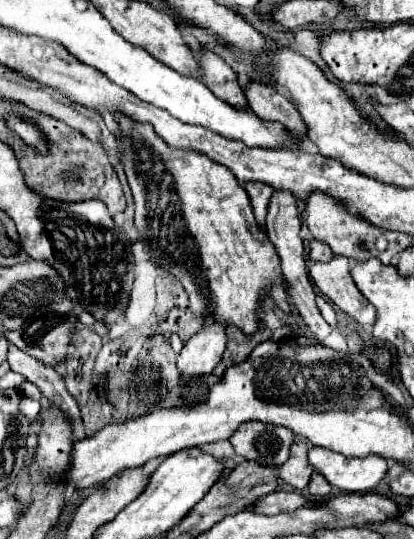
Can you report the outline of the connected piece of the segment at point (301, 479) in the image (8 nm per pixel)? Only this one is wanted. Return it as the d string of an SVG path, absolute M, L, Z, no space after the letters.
M294 441L294 447L290 451L290 465L282 465L278 469L278 479L284 481L286 485L294 487L296 491L304 491L304 487L308 485L308 479L314 471L308 465L306 453L308 453L308 445Z

